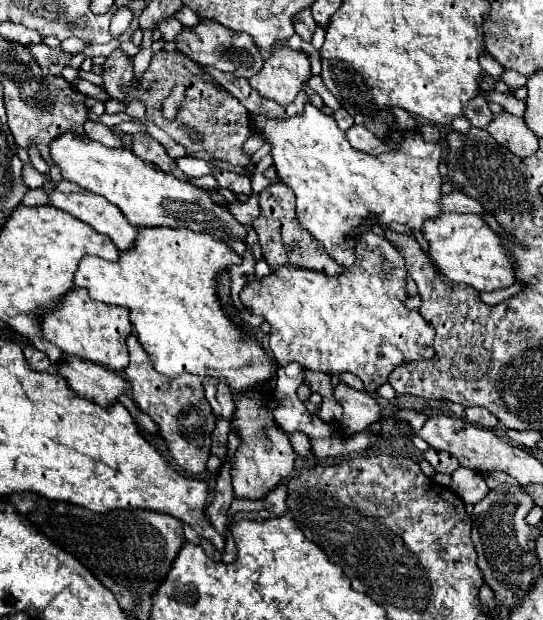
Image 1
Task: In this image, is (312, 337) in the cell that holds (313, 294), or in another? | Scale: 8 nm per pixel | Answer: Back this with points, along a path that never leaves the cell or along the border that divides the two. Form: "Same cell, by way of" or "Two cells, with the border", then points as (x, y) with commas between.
Same cell, by way of (311, 316)

